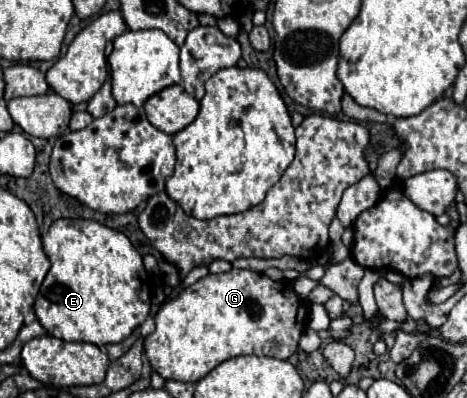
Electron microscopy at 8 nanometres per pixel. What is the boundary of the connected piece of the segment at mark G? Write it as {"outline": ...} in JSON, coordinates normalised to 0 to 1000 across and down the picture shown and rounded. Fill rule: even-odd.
{"outline":[[[490,678],[473,688],[443,688],[418,714],[400,719],[379,749],[362,754],[332,789],[332,829],[310,849],[310,894],[319,899],[323,925],[353,955],[383,960],[426,960],[473,910],[516,894],[580,894],[615,905],[636,884],[640,849],[653,824],[662,769],[645,754],[619,709],[589,709],[567,688],[542,678]]]}

